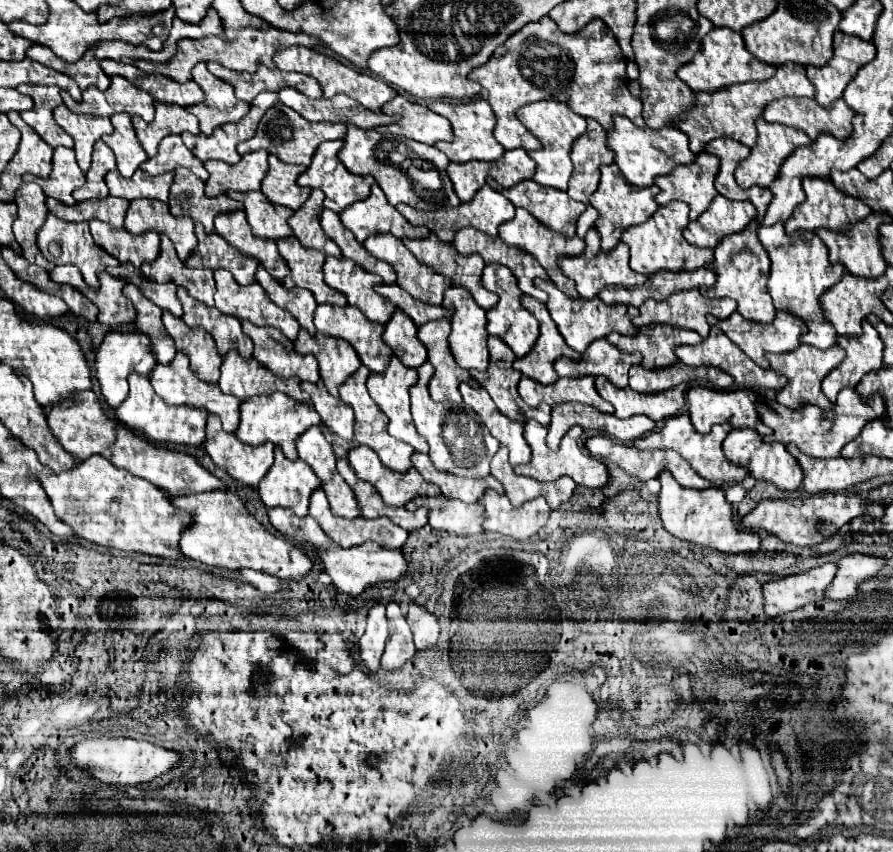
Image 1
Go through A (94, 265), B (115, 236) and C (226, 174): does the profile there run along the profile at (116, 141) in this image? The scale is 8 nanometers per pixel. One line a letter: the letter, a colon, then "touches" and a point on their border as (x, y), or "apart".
A: apart
B: apart
C: apart

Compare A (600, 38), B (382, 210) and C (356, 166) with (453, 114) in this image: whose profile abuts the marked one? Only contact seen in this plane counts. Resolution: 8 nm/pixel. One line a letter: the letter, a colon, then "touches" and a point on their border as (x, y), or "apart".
A: touches (495, 126)
B: apart
C: touches (443, 152)

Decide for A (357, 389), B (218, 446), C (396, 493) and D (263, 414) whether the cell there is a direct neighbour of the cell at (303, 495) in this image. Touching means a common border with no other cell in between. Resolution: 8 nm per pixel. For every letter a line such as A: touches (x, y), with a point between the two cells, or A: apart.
A: apart
B: touches (269, 468)
C: apart
D: touches (285, 454)

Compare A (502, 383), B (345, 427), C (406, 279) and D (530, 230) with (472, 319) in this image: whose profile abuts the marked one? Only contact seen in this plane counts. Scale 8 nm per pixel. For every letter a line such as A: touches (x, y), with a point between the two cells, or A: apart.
A: touches (488, 353)
B: apart
C: touches (443, 294)
D: apart

